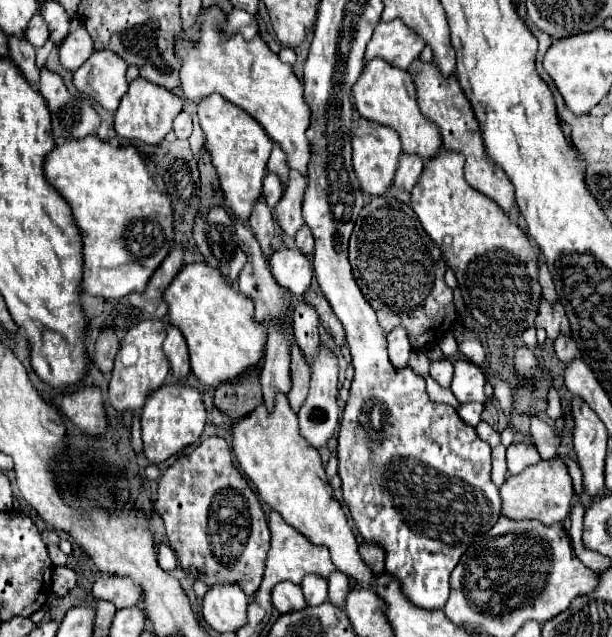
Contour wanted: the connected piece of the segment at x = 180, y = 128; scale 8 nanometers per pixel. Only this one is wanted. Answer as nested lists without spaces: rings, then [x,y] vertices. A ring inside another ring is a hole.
[[[181,111],[173,121],[173,131],[177,133],[177,139],[189,139],[189,135],[191,135],[191,115]]]

